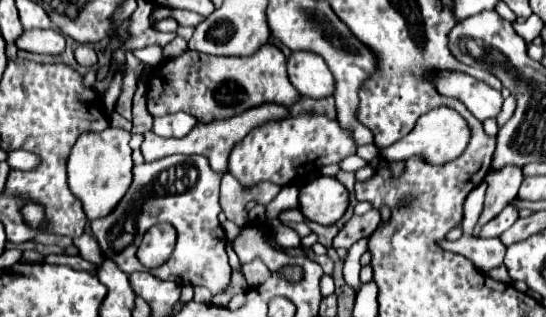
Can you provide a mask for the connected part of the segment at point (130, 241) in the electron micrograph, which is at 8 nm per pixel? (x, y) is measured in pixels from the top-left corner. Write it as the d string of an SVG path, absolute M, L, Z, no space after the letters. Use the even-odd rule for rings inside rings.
M171 155L165 159L157 159L153 163L141 163L133 167L133 183L129 185L129 191L125 193L125 199L117 203L117 209L113 209L107 217L95 219L91 223L91 229L101 245L101 251L107 255L107 259L113 259L121 271L133 273L133 271L149 271L157 279L163 281L175 281L179 285L205 285L211 289L213 295L225 291L231 283L231 267L227 263L227 253L225 253L225 231L219 225L217 215L221 213L219 207L219 183L221 183L223 173L215 173L209 167L209 161L201 155ZM159 221L169 221L177 229L177 247L173 251L173 259L169 263L157 267L157 269L147 269L139 263L135 257L135 251L139 247L139 241L143 233Z

